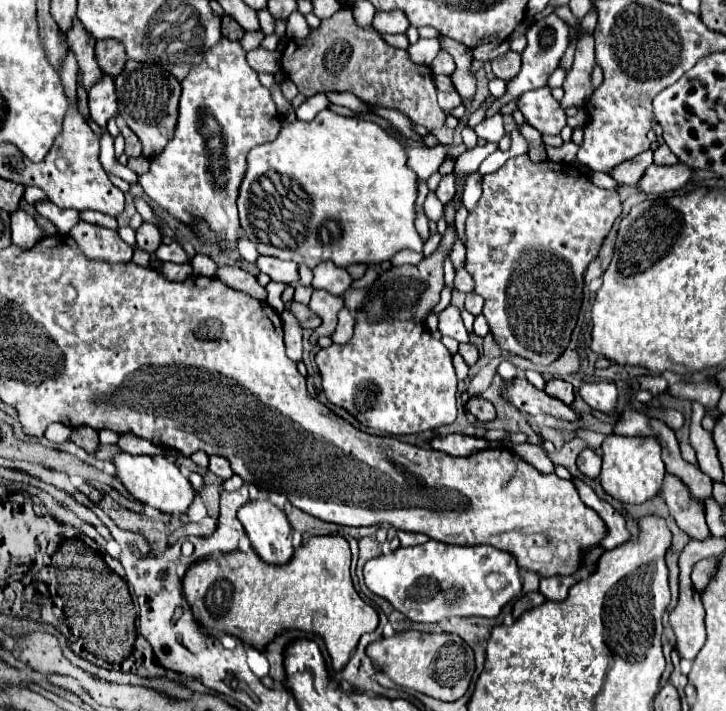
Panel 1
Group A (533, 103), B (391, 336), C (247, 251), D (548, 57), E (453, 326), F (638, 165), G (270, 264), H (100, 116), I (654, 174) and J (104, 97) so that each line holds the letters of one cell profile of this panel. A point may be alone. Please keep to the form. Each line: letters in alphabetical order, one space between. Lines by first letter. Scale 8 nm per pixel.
A
B
C
D
E
F
G
H J
I

